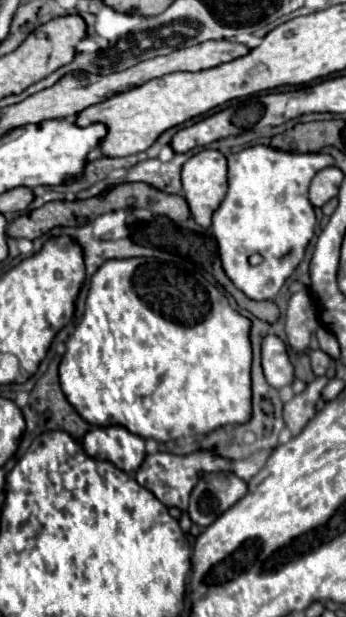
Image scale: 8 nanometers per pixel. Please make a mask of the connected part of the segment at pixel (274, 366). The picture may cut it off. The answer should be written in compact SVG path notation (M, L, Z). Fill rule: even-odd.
M268 334L262 340L262 370L264 370L266 382L272 388L290 386L294 380L294 368L288 358L286 344L274 334Z

